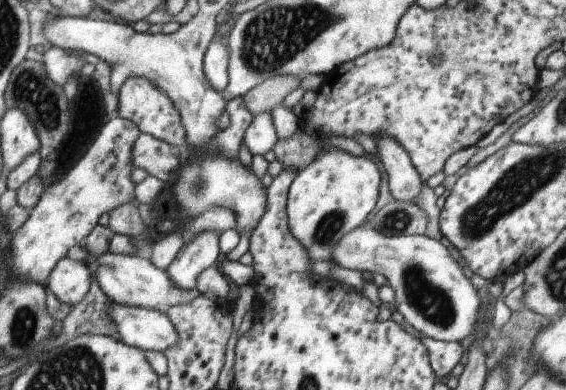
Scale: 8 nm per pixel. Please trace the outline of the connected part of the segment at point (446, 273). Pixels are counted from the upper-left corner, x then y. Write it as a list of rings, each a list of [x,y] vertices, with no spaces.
[[[367,220],[363,221],[357,228],[341,237],[332,250],[332,260],[352,271],[372,272],[372,274],[383,274],[392,289],[396,292],[396,304],[393,310],[399,311],[417,332],[423,336],[463,343],[471,334],[475,333],[481,318],[482,299],[478,290],[464,275],[460,264],[451,256],[446,246],[441,241],[429,238],[427,235],[397,234],[386,235],[380,233]]]

